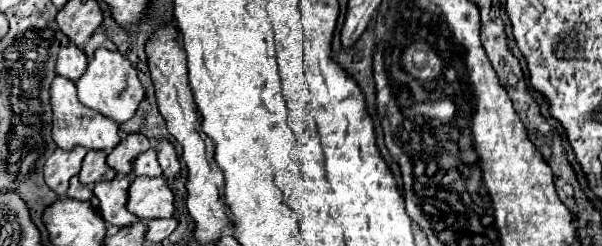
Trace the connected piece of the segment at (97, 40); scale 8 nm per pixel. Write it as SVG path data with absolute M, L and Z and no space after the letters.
M96 31L96 33L88 39L88 43L86 43L86 47L84 47L84 53L86 53L88 57L92 57L92 55L94 55L94 51L96 51L98 47L116 49L116 47L114 47L114 43L112 43L112 41L102 33L102 31Z

